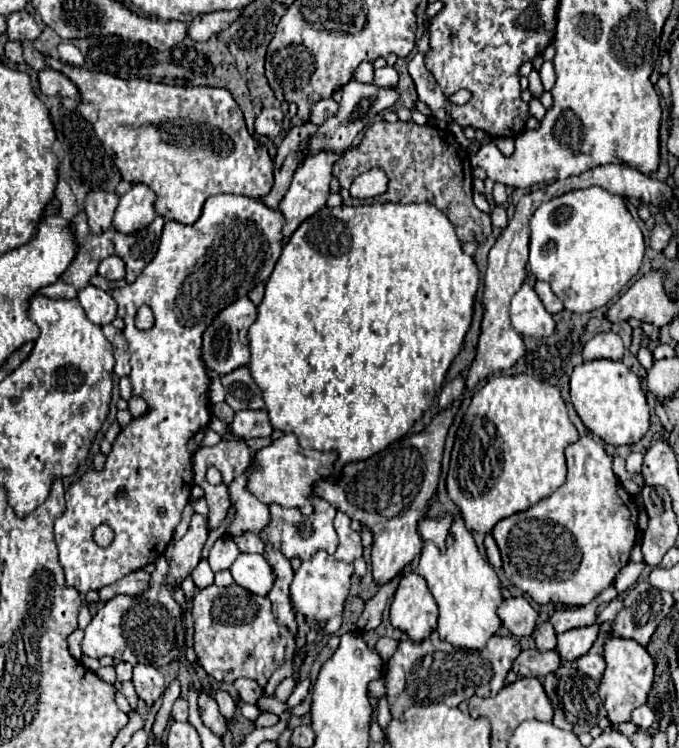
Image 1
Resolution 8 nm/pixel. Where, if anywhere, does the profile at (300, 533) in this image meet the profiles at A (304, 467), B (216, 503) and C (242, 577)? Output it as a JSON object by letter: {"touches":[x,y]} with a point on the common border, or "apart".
{"A":{"touches":[296,507]},"B":"apart","C":{"touches":[252,552]}}

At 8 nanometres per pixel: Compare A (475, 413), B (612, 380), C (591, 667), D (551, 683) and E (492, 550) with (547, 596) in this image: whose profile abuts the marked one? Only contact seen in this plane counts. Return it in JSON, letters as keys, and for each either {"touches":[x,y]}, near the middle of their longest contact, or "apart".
{"A":{"touches":[544,497]},"B":{"touches":[596,437]},"C":"apart","D":"apart","E":{"touches":[498,548]}}

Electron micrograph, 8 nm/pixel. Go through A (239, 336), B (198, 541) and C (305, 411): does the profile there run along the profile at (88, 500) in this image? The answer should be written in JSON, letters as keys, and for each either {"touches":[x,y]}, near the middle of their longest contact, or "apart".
{"A":{"touches":[214,317]},"B":{"touches":[166,545]},"C":{"touches":[275,262]}}

